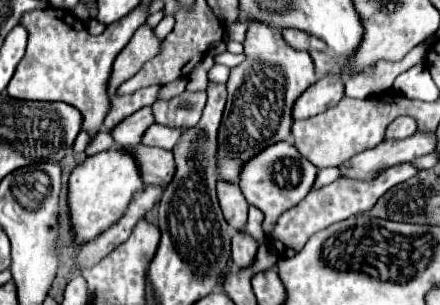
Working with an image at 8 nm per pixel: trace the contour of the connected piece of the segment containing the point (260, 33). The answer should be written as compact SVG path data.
M249 22L249 34L245 36L243 48L245 48L245 60L239 66L231 68L231 76L227 80L227 106L225 106L223 122L219 128L219 152L217 152L219 174L227 182L239 182L241 166L251 156L255 156L259 150L279 140L285 140L291 134L291 120L293 120L291 108L295 100L317 80L311 56L301 50L293 50L281 38L281 30L273 26L265 26L263 22Z

